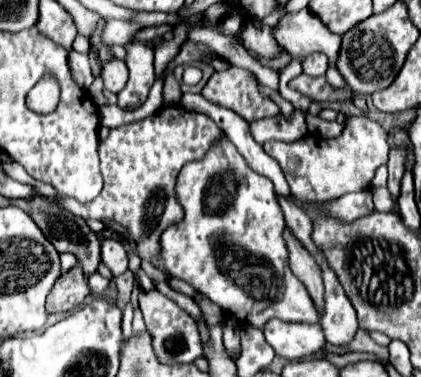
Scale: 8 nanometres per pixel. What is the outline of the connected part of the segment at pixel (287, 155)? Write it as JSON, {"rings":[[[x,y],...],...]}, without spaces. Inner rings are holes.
{"rings":[[[367,116],[347,118],[347,126],[337,138],[305,136],[295,142],[265,142],[265,152],[275,158],[291,186],[291,194],[303,202],[329,202],[349,192],[369,190],[375,170],[387,164],[387,132]]]}

